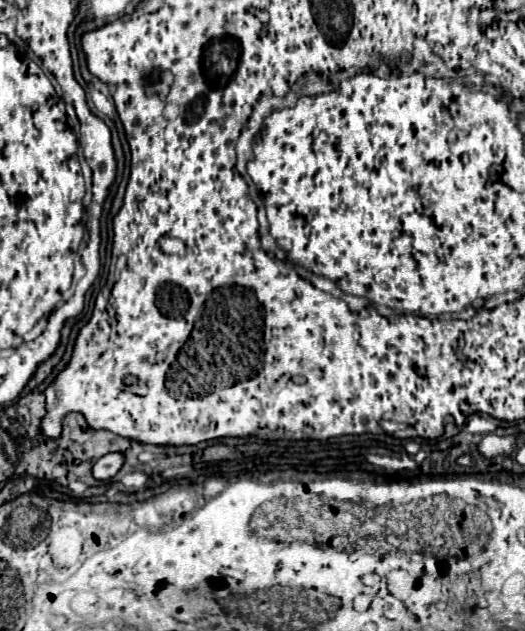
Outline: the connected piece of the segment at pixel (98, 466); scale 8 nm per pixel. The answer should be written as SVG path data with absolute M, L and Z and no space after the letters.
M121 452L105 454L103 458L99 458L99 460L95 462L95 466L93 466L93 476L95 476L97 480L109 480L109 478L113 478L113 476L121 470L123 462L125 462L125 456L123 456Z

